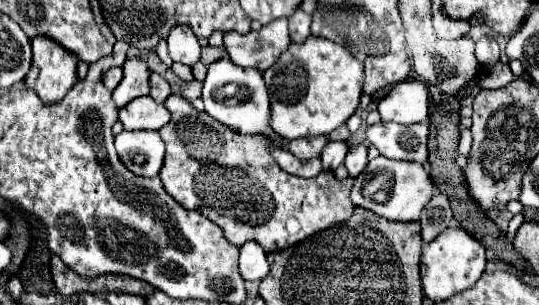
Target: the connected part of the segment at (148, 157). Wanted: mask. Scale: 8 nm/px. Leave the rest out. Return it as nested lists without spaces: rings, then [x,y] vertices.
[[[121,131],[115,149],[121,163],[139,177],[157,177],[163,167],[165,143],[157,131]]]

